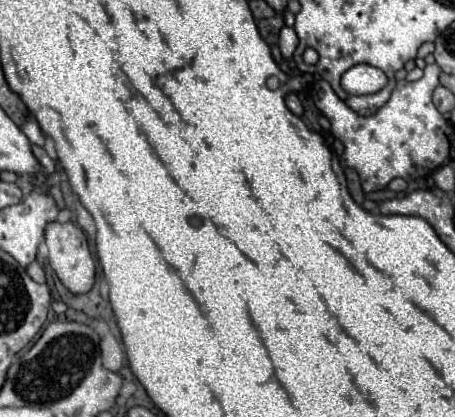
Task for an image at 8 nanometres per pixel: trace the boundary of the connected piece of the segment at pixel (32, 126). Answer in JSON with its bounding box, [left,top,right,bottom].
[22,121,44,145]

